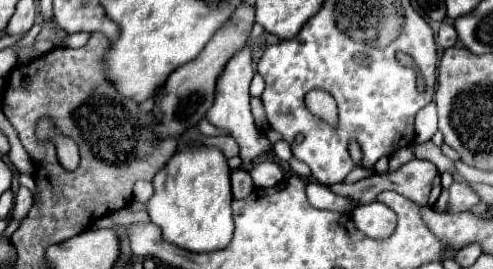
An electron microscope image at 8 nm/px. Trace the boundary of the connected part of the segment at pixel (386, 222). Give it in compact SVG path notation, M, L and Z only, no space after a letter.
M373 202L367 206L357 206L353 210L353 222L357 230L373 240L385 240L393 234L397 226L397 216L391 208L381 202Z

